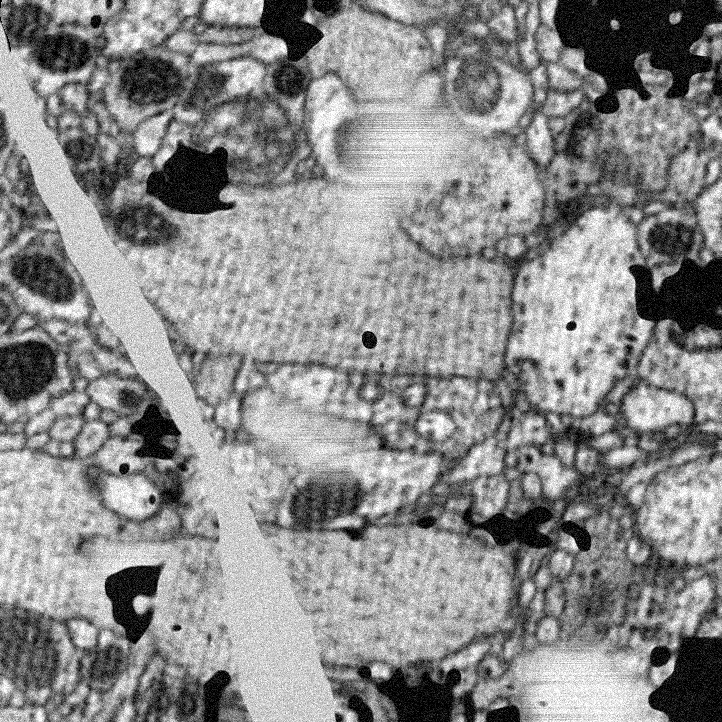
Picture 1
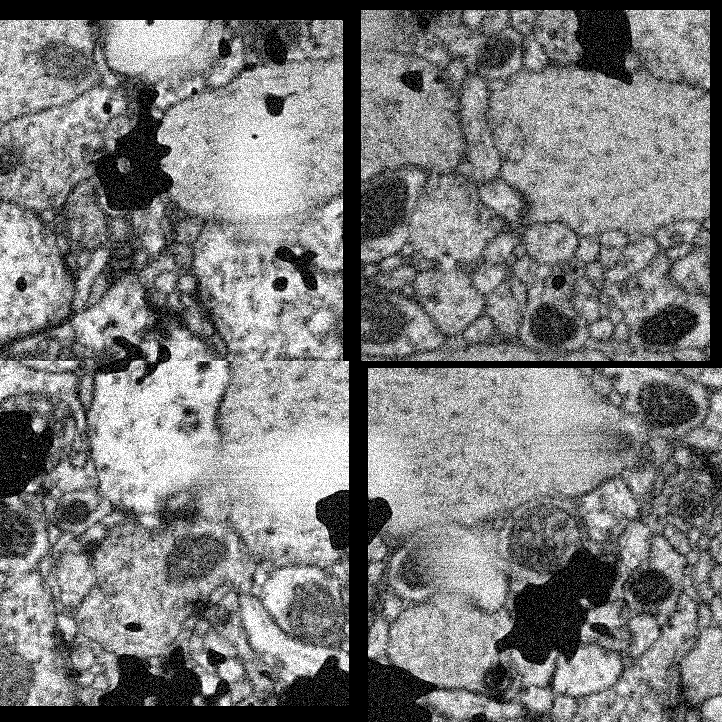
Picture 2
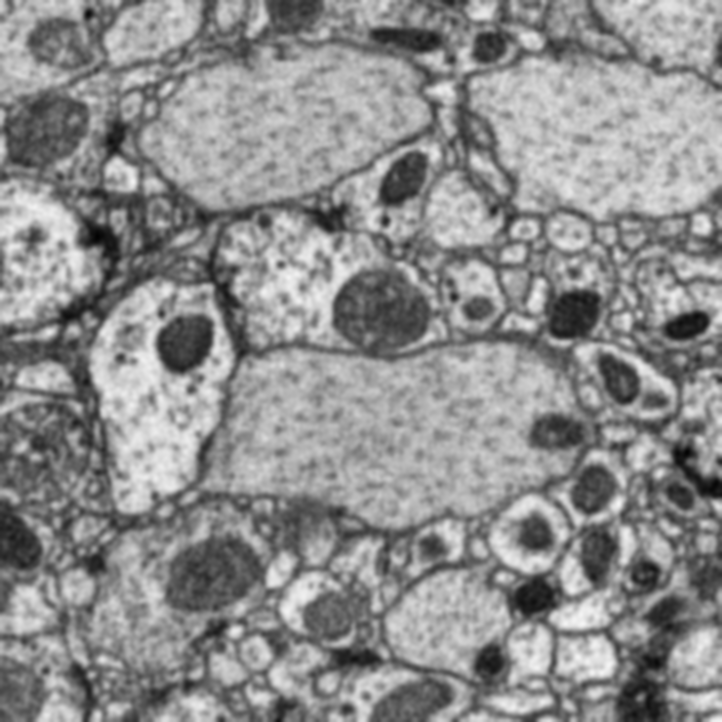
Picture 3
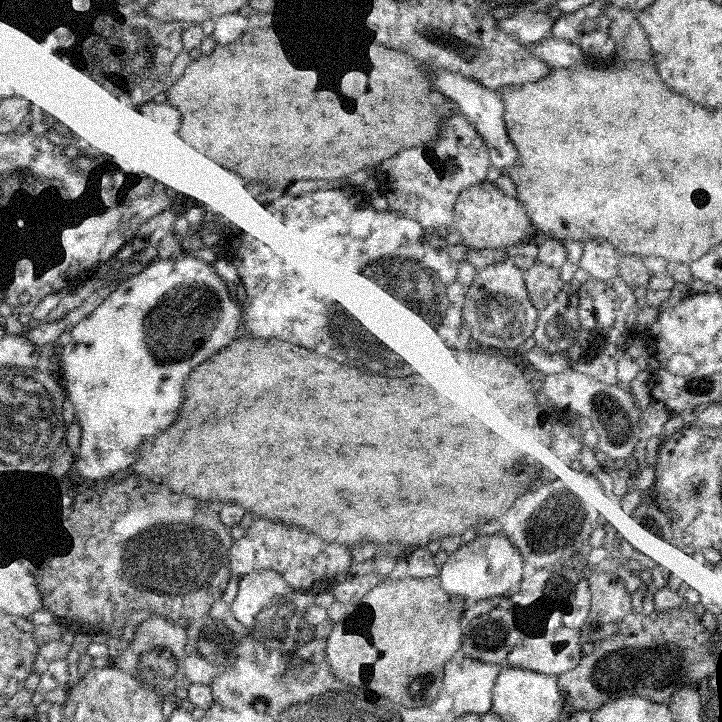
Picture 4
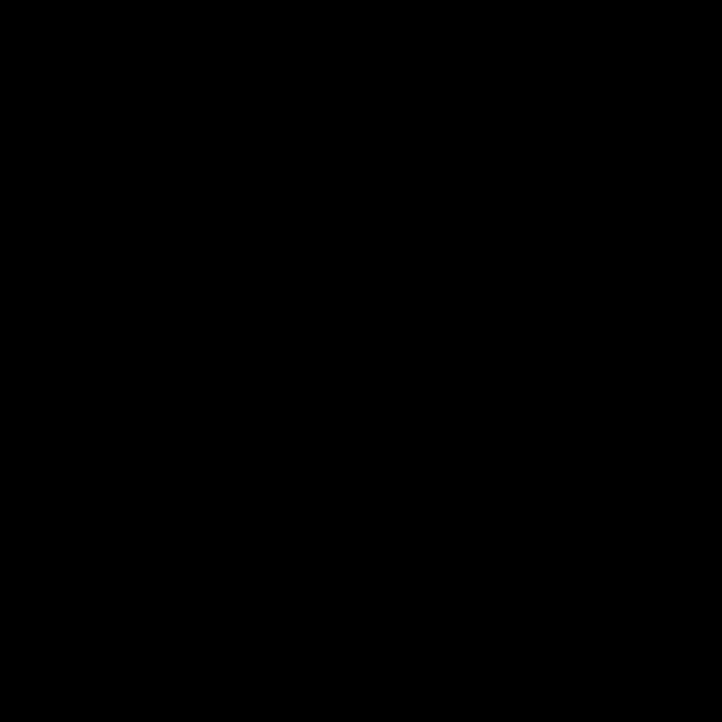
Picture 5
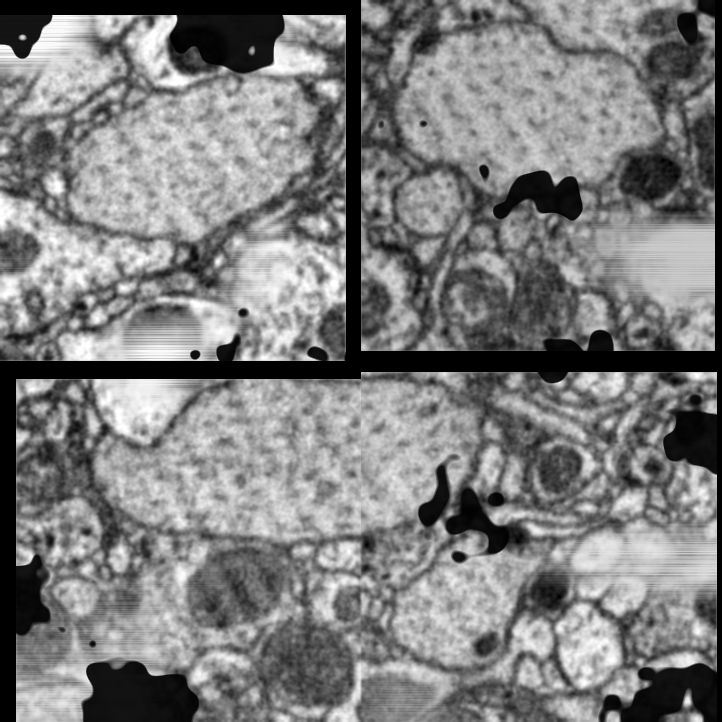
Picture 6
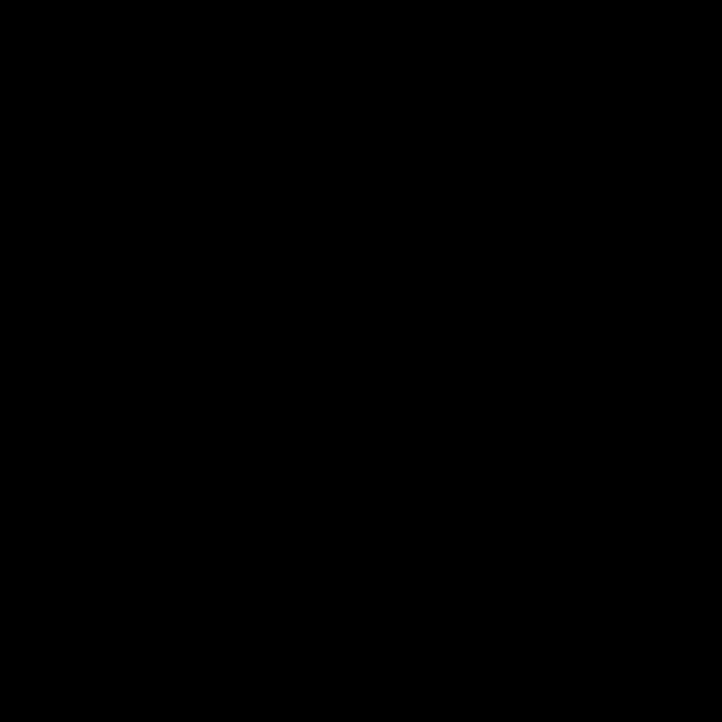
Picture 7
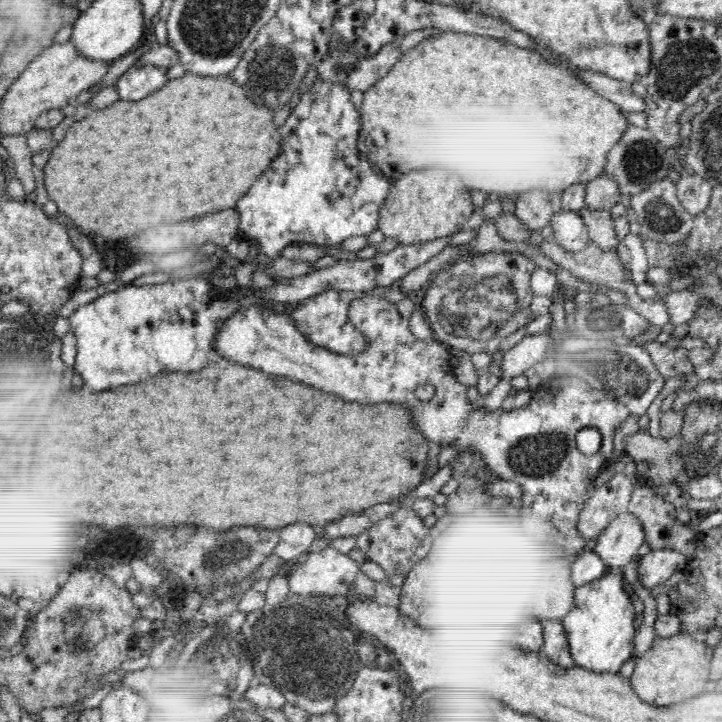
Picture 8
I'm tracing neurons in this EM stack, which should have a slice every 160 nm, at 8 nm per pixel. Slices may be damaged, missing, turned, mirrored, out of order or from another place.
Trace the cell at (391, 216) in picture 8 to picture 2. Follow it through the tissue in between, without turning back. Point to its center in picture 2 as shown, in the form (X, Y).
(449, 219)

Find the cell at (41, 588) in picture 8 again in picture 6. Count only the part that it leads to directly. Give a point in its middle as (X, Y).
(78, 596)

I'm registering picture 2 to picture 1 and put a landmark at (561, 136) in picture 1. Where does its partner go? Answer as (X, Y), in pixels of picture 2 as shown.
(215, 588)

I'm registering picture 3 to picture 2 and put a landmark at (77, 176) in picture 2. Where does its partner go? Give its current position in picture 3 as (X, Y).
(96, 157)

